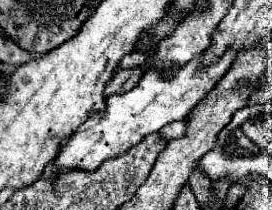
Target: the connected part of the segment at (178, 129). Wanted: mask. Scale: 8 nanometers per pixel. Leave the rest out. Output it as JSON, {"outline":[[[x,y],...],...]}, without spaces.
{"outline":[[[176,121],[164,126],[162,129],[157,131],[157,133],[159,133],[159,137],[163,137],[163,139],[170,140],[182,137],[185,134],[185,131],[185,121]]]}

